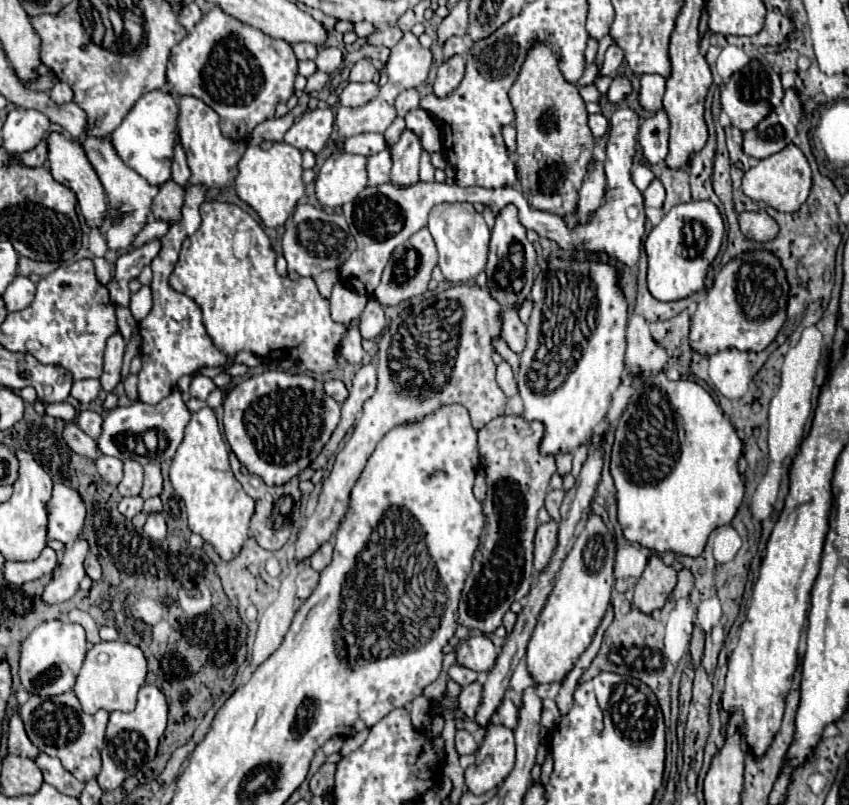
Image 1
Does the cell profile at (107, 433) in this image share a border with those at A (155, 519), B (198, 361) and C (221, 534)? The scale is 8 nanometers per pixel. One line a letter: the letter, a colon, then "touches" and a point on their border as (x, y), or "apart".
A: apart
B: touches (157, 402)
C: touches (182, 439)

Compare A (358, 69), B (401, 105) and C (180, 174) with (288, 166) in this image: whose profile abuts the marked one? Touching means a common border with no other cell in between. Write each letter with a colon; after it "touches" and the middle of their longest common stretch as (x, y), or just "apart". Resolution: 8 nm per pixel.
A: apart
B: apart
C: apart

